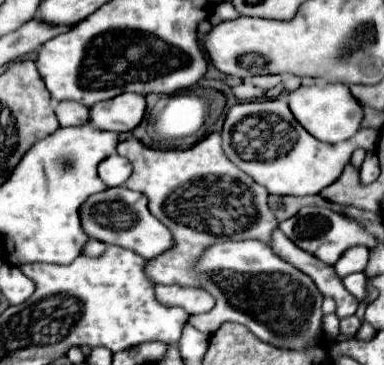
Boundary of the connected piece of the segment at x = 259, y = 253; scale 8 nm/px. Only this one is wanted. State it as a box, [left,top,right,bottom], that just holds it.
[189,241,323,349]

